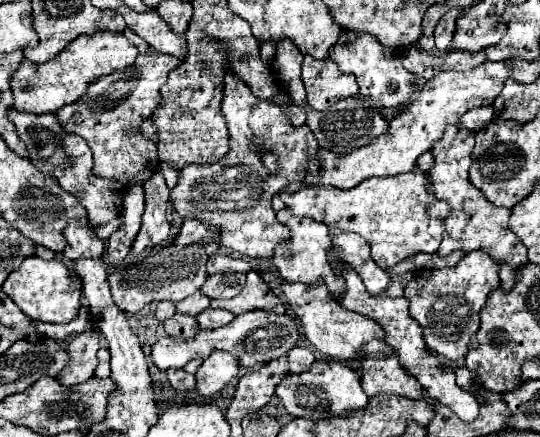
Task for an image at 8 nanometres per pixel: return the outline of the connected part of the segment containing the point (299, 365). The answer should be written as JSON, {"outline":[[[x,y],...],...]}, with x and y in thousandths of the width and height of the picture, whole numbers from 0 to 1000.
{"outline":[[[544,794],[533,808],[533,831],[537,831],[537,854],[559,854],[570,849],[570,840],[581,831],[581,808],[563,799],[563,794]]]}

